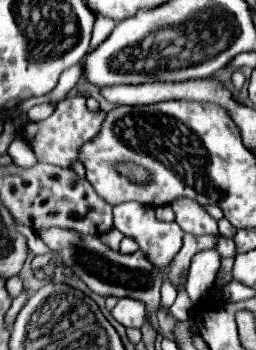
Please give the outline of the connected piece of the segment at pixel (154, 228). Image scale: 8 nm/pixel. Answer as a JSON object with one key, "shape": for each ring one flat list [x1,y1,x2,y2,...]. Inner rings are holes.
{"shape":[[125,202,113,208,113,226,125,236,133,236,139,248,161,266,177,254,185,234,177,222,157,220,151,206,137,202]]}

